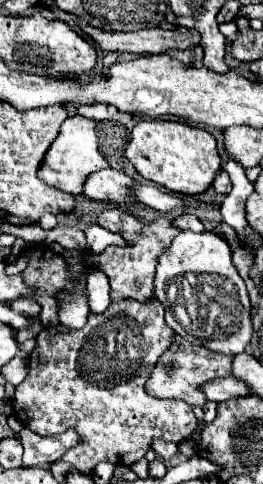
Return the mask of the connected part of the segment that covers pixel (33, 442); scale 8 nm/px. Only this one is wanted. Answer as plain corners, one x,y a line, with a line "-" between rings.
27,429
21,431
19,439
25,447
23,467
47,466
47,463
57,461
63,455
63,451
71,449
79,441
75,431
67,431
67,433
61,433
55,437
41,437

